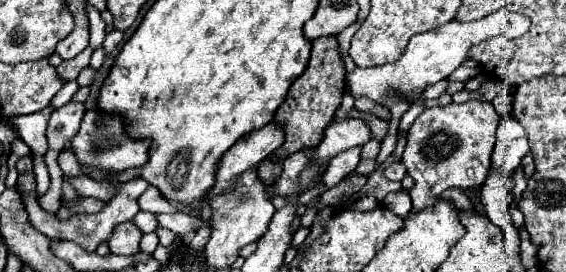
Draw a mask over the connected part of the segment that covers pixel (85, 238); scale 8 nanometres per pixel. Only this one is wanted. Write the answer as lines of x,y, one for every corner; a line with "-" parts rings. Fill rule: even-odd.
133,179
133,181
127,181
127,183
117,183
117,195
107,203
107,207
95,215
87,215
87,217
69,217
67,221
59,221
55,215
43,211
37,203
37,197
31,195
31,193
21,193
23,197
23,205
29,213
29,221
31,225
41,231
43,235
47,235
49,239
65,239
65,241
73,241
77,245
81,245
85,251
95,251
101,243
107,243
109,237
113,235
115,227
125,223
125,221
131,221
137,213
139,213
139,205
137,205
137,199
139,195
149,187
149,183
145,183
143,179

